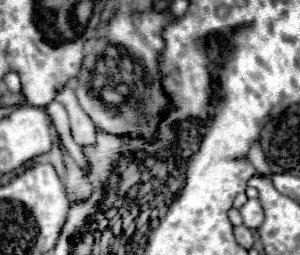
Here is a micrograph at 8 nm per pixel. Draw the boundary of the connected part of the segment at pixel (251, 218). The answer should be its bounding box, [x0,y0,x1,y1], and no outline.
[241,198,263,228]

